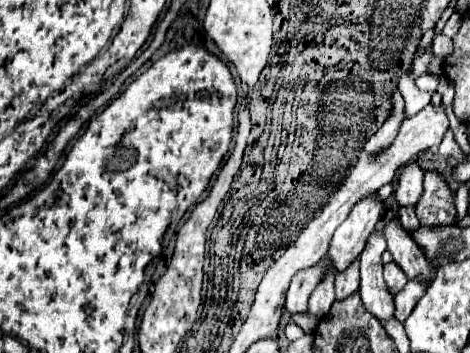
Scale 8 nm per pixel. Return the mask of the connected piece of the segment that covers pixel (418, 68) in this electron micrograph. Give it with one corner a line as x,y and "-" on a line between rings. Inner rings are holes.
430,47
424,53
424,55
413,60
412,76
414,80
426,71
428,63
432,59
432,57
433,57
433,52
432,52
432,48

